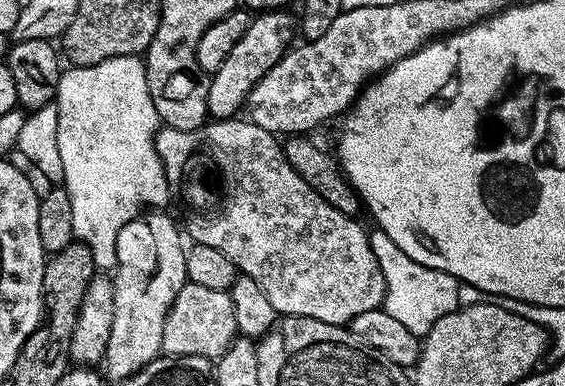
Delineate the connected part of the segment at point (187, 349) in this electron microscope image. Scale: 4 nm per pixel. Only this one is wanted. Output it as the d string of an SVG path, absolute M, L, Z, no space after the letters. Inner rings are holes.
M188 282L181 293L177 293L165 317L165 333L161 333L162 354L167 357L192 355L217 361L238 335L237 316L233 313L230 291L205 289L201 285Z

